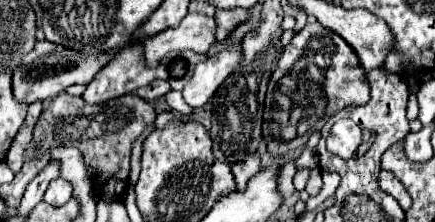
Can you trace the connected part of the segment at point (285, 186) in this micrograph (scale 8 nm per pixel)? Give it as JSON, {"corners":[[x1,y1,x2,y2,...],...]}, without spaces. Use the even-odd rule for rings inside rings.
{"corners":[[285,162,279,176,277,176,277,190,283,198,289,198,295,188,293,188,293,176,295,176,297,168,295,168,295,162]]}

